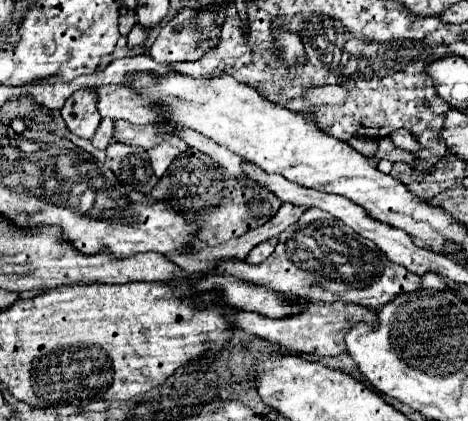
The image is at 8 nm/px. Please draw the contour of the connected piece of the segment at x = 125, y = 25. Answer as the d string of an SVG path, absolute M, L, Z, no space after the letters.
M120 10L120 34L128 34L132 30L132 26L136 24L136 18L130 10Z

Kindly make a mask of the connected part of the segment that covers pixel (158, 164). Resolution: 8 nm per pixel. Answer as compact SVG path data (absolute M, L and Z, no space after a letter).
M160 144L160 146L150 148L148 154L150 154L150 164L152 164L156 176L162 178L162 176L166 174L168 166L172 164L172 160L174 160L180 152L178 152L174 146L170 146L170 144Z

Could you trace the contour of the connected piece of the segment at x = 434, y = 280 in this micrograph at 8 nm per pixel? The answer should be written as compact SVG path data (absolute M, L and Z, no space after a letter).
M428 272L428 274L422 274L420 276L420 284L422 284L422 288L432 288L432 290L444 290L444 282L440 282L440 278L436 276L436 274L432 274L432 272Z

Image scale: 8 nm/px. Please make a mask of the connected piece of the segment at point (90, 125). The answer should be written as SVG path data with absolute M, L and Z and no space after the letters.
M92 88L76 90L60 110L68 130L80 138L92 138L98 124L100 114L96 110L96 94Z

